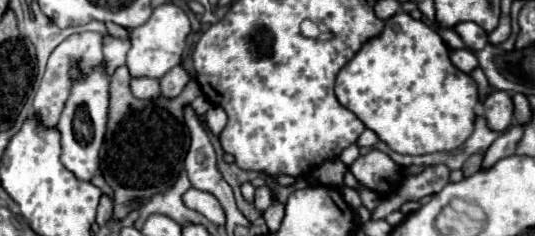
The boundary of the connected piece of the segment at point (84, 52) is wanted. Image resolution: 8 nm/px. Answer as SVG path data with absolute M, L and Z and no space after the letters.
M81 32L81 34L71 34L69 38L65 38L49 56L47 62L47 70L45 76L41 80L41 86L35 94L35 114L39 114L43 126L55 126L59 122L59 116L63 112L63 106L71 94L71 86L73 86L73 78L71 78L71 70L77 68L81 72L81 78L85 78L87 74L91 74L101 62L103 62L103 52L101 52L101 44L103 38L97 32Z

